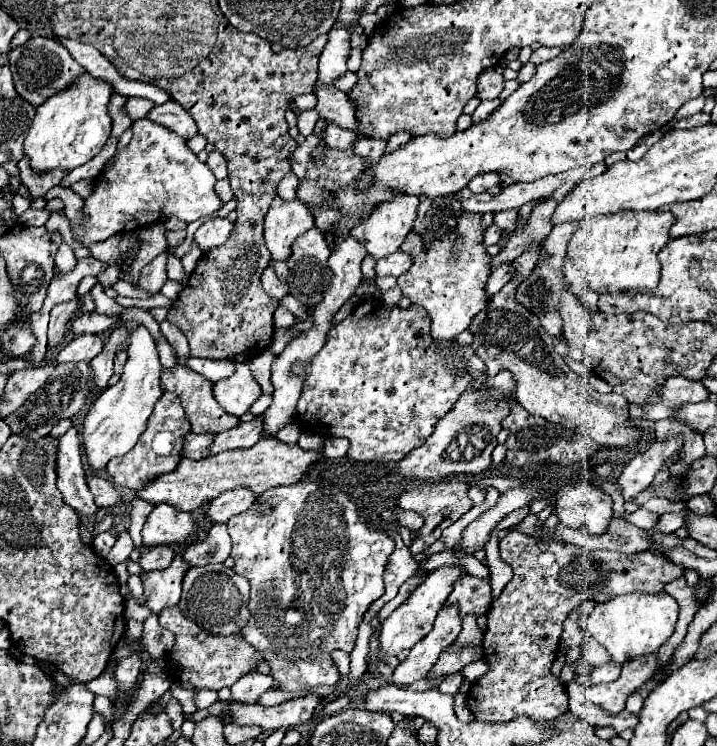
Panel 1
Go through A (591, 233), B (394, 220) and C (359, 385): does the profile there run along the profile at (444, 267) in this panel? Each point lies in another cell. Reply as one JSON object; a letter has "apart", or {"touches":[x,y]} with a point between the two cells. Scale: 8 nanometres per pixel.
{"A":"apart","B":{"touches":[404,240]},"C":{"touches":[429,325]}}

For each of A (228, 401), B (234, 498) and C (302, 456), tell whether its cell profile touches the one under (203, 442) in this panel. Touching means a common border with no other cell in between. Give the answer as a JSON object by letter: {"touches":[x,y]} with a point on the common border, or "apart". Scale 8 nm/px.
{"A":"apart","B":"apart","C":{"touches":[195,458]}}

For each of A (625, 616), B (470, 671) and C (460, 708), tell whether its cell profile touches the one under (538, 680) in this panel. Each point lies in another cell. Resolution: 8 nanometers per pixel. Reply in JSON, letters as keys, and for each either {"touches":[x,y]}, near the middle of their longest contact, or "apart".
{"A":{"touches":[630,593]},"B":{"touches":[483,674]},"C":{"touches":[468,708]}}

